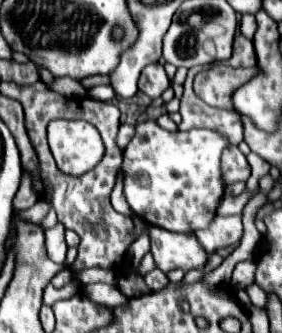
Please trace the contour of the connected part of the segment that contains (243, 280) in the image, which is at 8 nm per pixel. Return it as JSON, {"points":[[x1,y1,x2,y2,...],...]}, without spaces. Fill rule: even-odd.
{"points":[[245,260,245,262,239,262,233,270,233,286,237,288,247,288,249,284,253,284,253,274,255,274,255,260]]}

